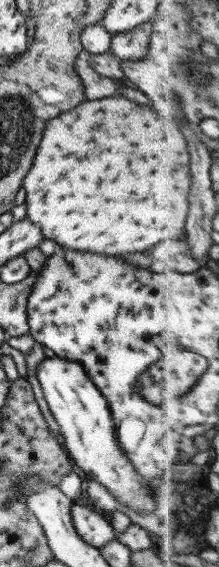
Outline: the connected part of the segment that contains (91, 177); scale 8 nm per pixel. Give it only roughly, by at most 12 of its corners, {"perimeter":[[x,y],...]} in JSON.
{"perimeter":[[125,98],[45,124],[27,220],[129,254],[185,238],[179,124]]}

